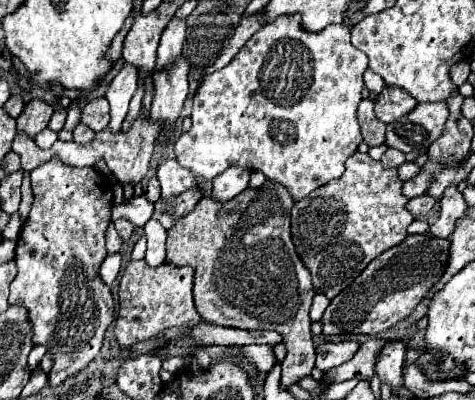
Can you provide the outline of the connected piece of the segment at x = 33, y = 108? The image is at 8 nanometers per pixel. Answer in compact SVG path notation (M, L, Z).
M32 100L26 104L24 114L18 116L18 132L26 132L32 140L36 134L40 134L52 116L52 106L48 106L42 100Z

